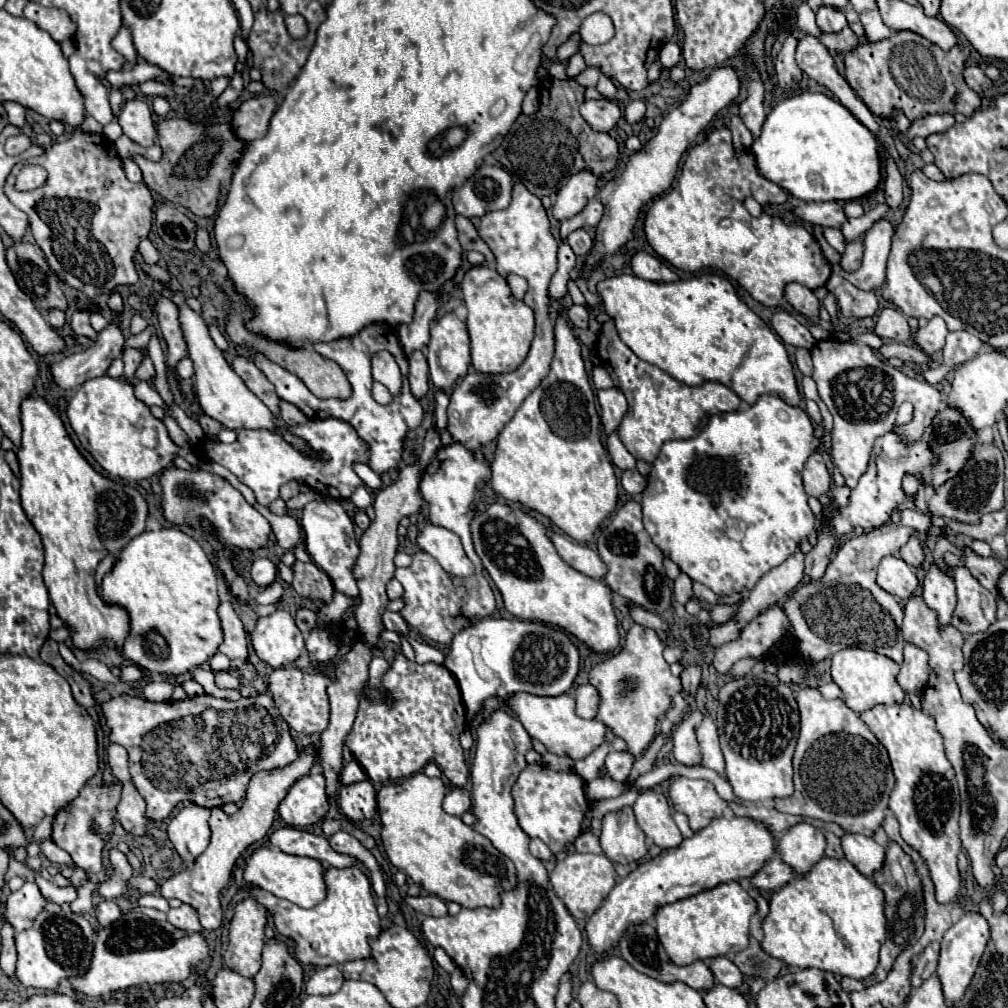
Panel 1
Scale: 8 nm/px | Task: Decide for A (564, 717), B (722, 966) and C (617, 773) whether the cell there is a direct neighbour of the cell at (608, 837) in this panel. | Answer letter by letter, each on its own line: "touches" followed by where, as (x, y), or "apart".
A: apart
B: apart
C: apart

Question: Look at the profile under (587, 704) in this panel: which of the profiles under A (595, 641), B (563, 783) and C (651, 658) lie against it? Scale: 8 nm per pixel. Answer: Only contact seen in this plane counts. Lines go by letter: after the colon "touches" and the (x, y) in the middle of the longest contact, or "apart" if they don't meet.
A: apart
B: apart
C: touches (599, 695)

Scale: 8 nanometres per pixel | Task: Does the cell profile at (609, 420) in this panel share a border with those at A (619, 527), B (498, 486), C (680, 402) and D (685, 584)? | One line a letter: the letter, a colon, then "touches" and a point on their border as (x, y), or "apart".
A: apart
B: touches (598, 409)
C: touches (627, 404)
D: apart

